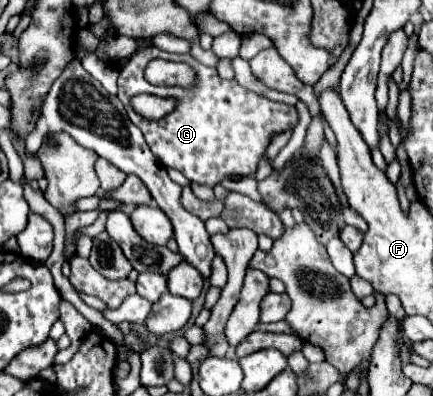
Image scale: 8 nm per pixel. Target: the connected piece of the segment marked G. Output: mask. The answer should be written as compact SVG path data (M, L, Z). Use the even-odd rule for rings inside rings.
M154 45L134 53L130 57L130 63L120 69L118 89L120 89L118 97L126 105L126 113L130 121L142 129L144 139L150 151L158 157L158 161L164 167L178 169L188 181L196 181L210 187L220 183L224 177L254 175L258 161L264 155L266 147L270 145L272 137L288 129L294 129L298 123L296 107L262 99L260 95L252 95L252 91L244 91L244 87L240 87L234 79L232 81L220 79L214 67L202 65L190 53L188 55L166 53ZM156 57L166 61L184 61L192 65L200 77L196 89L166 89L166 87L150 85L144 79L144 69L148 61ZM136 93L174 97L176 109L170 115L162 117L160 121L148 121L140 117L130 105L130 97Z

